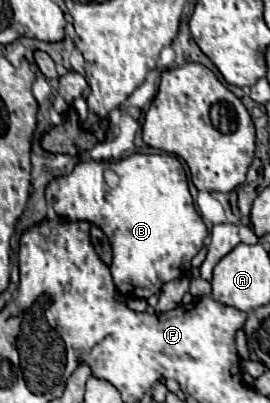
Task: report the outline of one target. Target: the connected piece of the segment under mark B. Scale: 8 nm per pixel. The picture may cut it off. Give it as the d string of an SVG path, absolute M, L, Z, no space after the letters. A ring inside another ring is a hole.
M134 153L120 161L84 161L78 163L72 173L52 179L46 187L46 199L54 207L54 211L62 217L68 217L70 221L90 221L98 225L106 237L112 243L112 277L116 283L116 289L124 297L140 297L148 299L156 293L160 293L162 285L182 277L192 257L202 249L202 241L206 237L206 227L202 217L196 213L192 195L188 191L188 181L184 167L180 165L178 157L174 155L140 155ZM114 169L118 175L118 185L110 187L104 181L104 171Z

